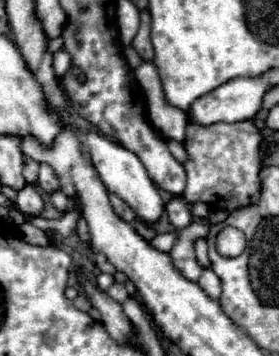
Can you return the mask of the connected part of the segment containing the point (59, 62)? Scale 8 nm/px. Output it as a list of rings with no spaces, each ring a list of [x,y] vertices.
[[[58,50],[58,52],[54,54],[52,68],[54,68],[54,72],[56,72],[56,76],[58,76],[58,78],[60,78],[60,76],[64,76],[64,74],[68,72],[68,68],[70,68],[70,56],[68,56],[64,50]]]

